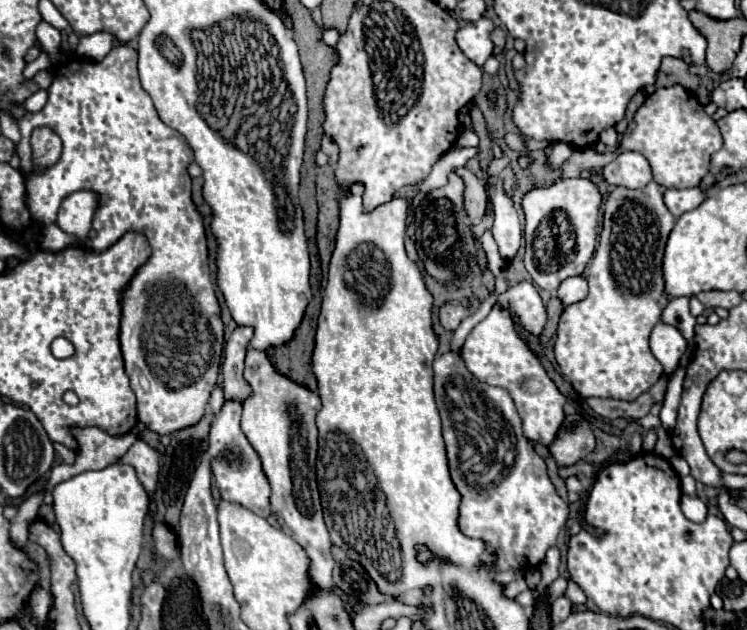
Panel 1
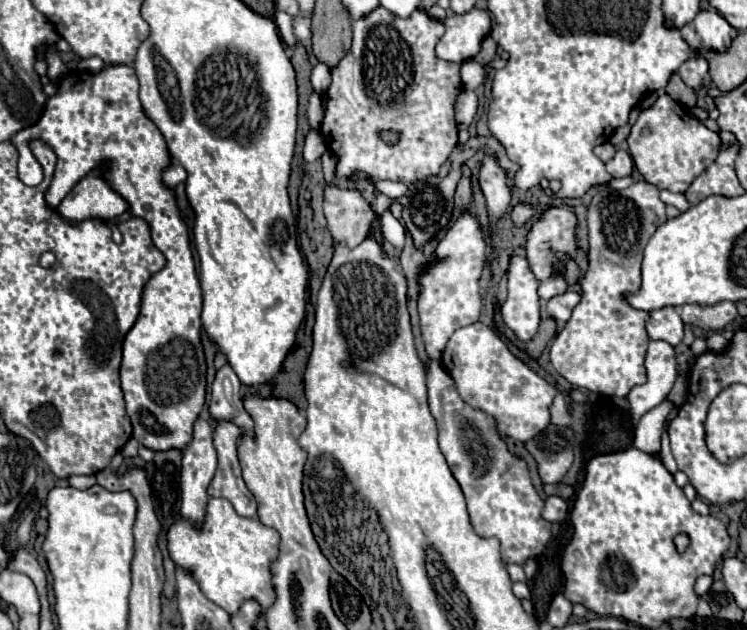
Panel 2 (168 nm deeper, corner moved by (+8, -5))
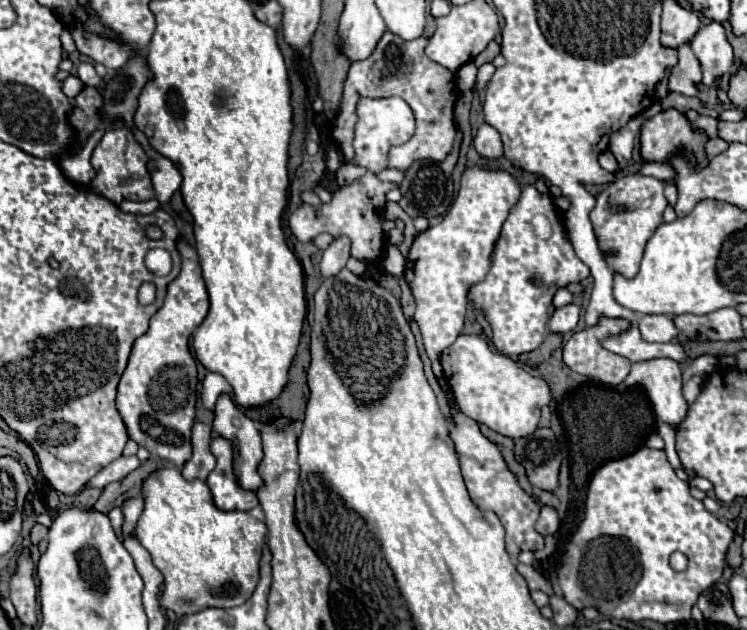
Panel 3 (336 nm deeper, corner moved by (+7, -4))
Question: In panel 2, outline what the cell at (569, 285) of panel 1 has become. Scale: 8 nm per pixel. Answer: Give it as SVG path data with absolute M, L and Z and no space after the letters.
M569 289L569 291L565 291L565 293L561 293L561 295L555 295L553 299L547 301L547 313L549 313L557 323L565 323L577 303L579 303L579 293Z

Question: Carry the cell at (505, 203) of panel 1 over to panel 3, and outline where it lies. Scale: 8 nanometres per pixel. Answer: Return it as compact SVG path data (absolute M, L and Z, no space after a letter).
M482 124L474 136L474 146L478 154L486 160L496 160L502 156L502 140L496 128L490 124Z

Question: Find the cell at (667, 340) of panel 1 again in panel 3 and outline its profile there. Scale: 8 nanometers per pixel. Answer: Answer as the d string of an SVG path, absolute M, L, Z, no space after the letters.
M658 358L654 362L638 362L630 366L630 374L624 380L626 386L640 384L654 404L658 420L680 428L688 414L688 402L682 394L682 368L678 362Z

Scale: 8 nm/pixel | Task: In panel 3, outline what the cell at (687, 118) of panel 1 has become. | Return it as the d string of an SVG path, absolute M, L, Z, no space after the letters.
M678 110L658 112L654 118L642 124L640 154L646 162L668 162L676 152L688 156L694 154L698 164L704 166L706 134L692 130L690 122Z

